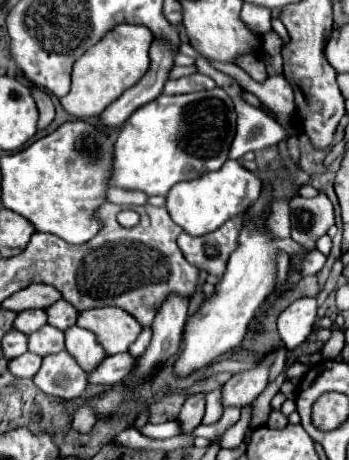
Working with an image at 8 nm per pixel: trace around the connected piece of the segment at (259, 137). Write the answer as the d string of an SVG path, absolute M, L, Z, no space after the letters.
M197 57L197 59L195 59L195 67L197 67L199 73L209 75L209 77L215 81L216 85L224 89L231 99L233 99L235 111L237 111L237 133L235 133L235 137L231 143L229 159L241 159L245 153L249 153L249 151L259 151L259 149L265 149L265 147L269 147L269 145L275 145L275 143L283 141L283 139L289 135L275 119L267 117L261 109L251 107L249 103L243 101L242 94L244 89L238 87L240 85L232 79L232 77L218 71L215 67L211 67L203 57Z

